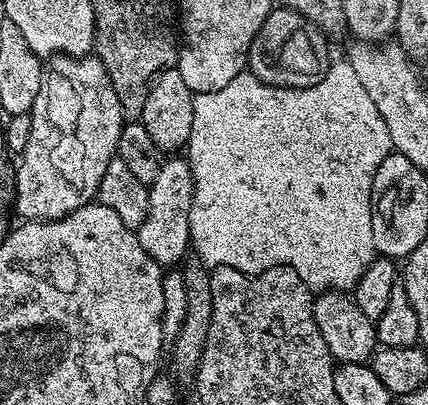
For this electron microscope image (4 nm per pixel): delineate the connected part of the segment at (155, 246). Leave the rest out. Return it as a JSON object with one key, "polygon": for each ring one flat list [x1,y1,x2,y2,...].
{"polygon":[[174,159,159,164,158,174,153,185,149,186,150,212,146,214,144,223,136,231,138,241,153,260,159,263,170,261,188,249,188,212,191,195,194,193,194,182,191,171,185,160]]}

